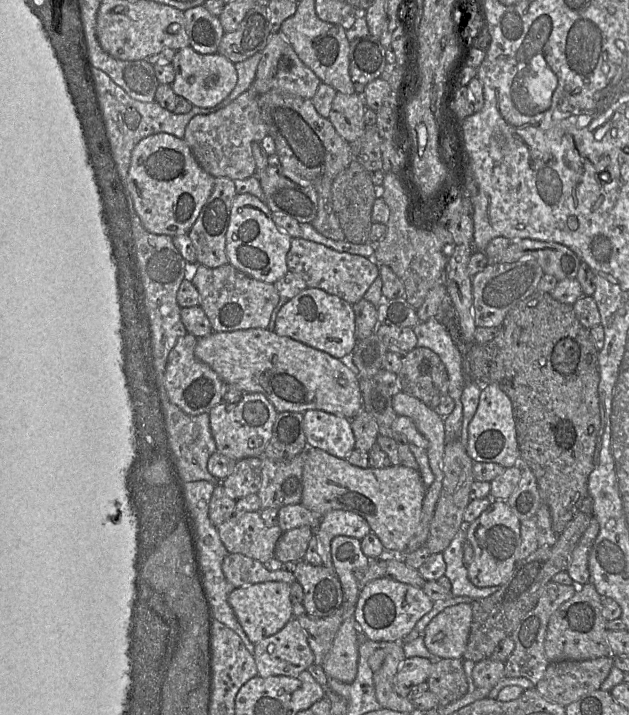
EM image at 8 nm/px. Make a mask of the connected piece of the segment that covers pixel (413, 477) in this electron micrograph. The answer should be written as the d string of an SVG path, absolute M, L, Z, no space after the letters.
M322 449L306 450L301 503L318 517L332 510L352 511L360 515L391 555L404 554L416 535L422 520L426 489L420 472L402 464L360 468Z

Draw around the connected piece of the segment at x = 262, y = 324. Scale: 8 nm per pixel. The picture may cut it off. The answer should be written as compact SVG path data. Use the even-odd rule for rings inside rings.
M229 262L215 268L199 264L192 283L198 290L199 305L209 318L213 331L267 328L280 299L274 284L256 280Z

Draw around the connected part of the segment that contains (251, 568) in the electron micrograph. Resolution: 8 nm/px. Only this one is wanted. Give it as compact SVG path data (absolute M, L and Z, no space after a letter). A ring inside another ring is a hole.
M229 553L223 560L222 569L235 588L268 581L284 581L291 585L296 581L291 566L270 571L259 560L240 553Z

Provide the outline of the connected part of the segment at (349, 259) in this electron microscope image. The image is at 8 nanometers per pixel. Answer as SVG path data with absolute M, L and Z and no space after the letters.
M292 238L287 253L287 266L288 270L301 277L309 288L322 289L351 305L364 298L369 287L379 277L379 266L376 262L361 255L339 252L304 238Z

